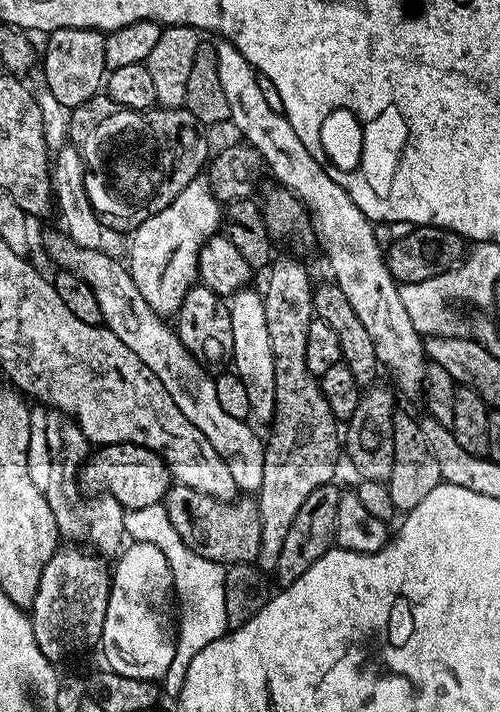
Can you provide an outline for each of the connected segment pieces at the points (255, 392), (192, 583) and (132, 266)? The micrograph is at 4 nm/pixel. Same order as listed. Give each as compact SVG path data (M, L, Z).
M252 286L241 287L240 291L230 297L230 323L233 327L233 346L230 360L233 360L234 371L242 378L246 386L246 395L250 398L250 410L255 419L271 421L276 415L276 387L274 386L274 350L270 350L270 329L266 326L264 297Z
M163 503L142 506L141 509L127 509L124 513L124 530L137 544L158 546L158 550L162 550L170 566L172 586L178 597L178 608L180 604L180 616L178 612L174 662L170 662L170 670L164 675L163 683L179 686L184 682L184 672L188 668L188 663L194 658L194 654L198 654L198 650L210 646L210 642L222 638L225 632L229 631L226 622L225 565L210 562L210 558L202 558L202 554L194 554L194 550L190 550L190 546L182 542L176 524L170 522L170 514Z
M195 178L164 210L146 218L130 233L128 265L139 294L159 316L173 315L198 280L199 254L205 242L217 235L222 204L203 179Z

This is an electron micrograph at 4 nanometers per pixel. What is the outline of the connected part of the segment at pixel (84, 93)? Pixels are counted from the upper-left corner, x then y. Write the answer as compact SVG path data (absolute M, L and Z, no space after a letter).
M59 28L53 32L47 33L44 44L44 52L42 48L42 64L44 60L44 80L43 87L50 90L50 94L54 94L54 98L58 98L58 102L65 110L71 110L83 103L96 99L97 93L101 91L102 85L106 80L106 42L104 41L105 33L97 30L97 28Z

